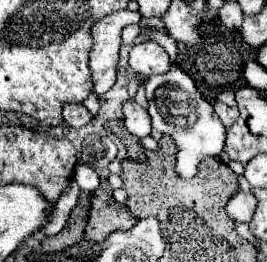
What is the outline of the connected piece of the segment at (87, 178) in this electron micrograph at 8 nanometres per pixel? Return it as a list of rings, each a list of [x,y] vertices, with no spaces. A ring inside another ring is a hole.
[[[79,164],[77,172],[75,172],[75,180],[79,182],[81,190],[89,190],[93,192],[99,186],[99,174],[95,168],[89,168],[87,164]]]

